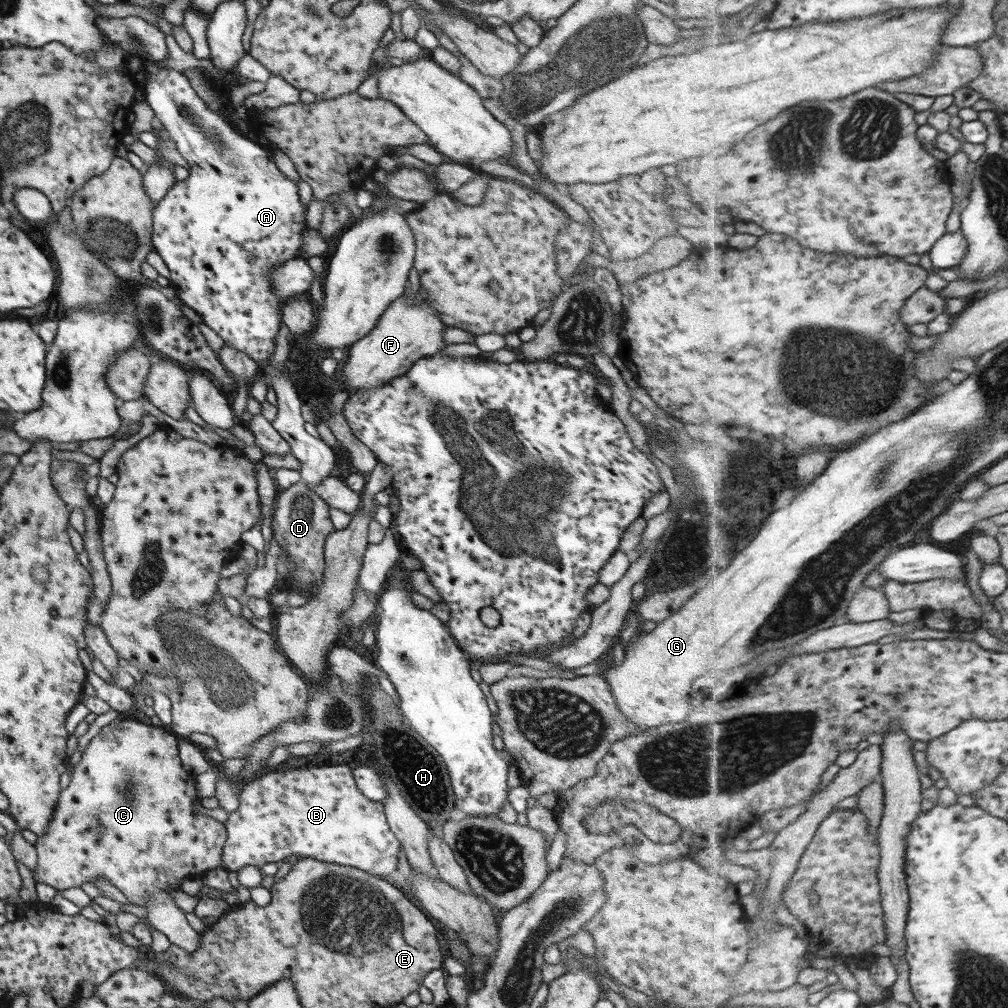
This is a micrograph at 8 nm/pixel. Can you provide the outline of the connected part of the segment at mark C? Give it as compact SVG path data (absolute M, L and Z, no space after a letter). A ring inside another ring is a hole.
M117 718L109 725L103 727L99 734L84 749L82 760L75 766L68 787L61 790L57 805L55 806L51 821L45 833L37 838L35 845L35 849L37 850L37 868L32 873L36 883L44 882L44 884L55 888L56 891L80 887L84 882L93 882L97 876L103 876L112 886L115 886L120 892L123 892L130 903L147 908L148 914L144 922L148 922L150 926L165 934L171 944L176 944L176 946L184 948L186 952L194 953L201 945L201 933L198 933L194 928L190 927L190 924L186 921L185 912L176 905L174 899L168 895L168 892L176 889L179 890L182 881L186 877L200 877L208 870L223 866L222 853L227 839L227 830L225 823L220 823L218 820L205 815L204 812L198 813L194 809L194 805L196 805L196 800L198 799L196 795L196 777L186 772L183 768L180 757L178 757L178 741L173 732L167 731L167 729L160 729L152 724L146 725L139 721L121 720Z

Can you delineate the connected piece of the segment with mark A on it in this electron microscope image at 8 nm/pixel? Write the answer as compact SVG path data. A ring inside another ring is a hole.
M140 56L133 57L132 61L156 122L176 144L189 169L188 177L176 181L153 208L153 248L169 268L168 280L182 303L191 307L225 344L242 350L261 368L274 354L283 323L282 309L299 296L279 299L270 290L269 275L275 271L273 268L300 256L302 232L308 226L307 210L300 203L298 185L276 166L271 148L253 141L218 111L210 110L208 103L190 87L184 73Z

